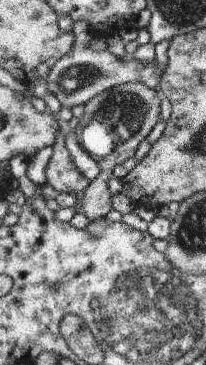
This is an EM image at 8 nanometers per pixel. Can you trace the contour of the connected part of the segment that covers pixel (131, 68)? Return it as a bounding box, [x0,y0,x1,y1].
[44,22,161,109]

